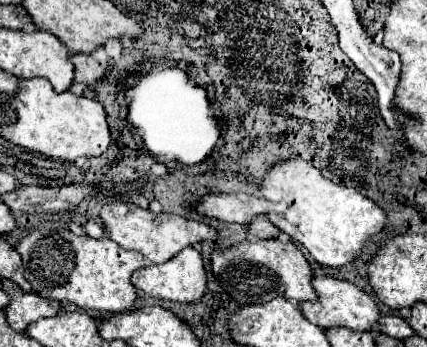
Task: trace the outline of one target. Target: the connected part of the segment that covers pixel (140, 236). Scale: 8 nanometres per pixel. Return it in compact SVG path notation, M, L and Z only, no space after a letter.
M108 203L100 211L100 219L108 239L116 241L124 249L142 253L150 263L170 261L176 253L180 253L180 249L188 245L198 247L202 241L214 241L218 237L218 233L206 223L184 219L172 213L152 213L150 209L142 209L134 203Z

